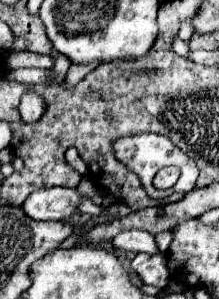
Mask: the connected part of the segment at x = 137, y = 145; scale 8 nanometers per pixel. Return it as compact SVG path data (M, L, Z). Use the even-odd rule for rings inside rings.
M138 134L138 136L126 136L126 138L120 138L116 144L114 144L114 152L116 152L116 158L122 160L132 172L136 172L142 180L142 186L146 188L148 196L150 198L164 198L164 196L170 196L172 192L190 192L196 184L196 178L198 178L198 166L192 158L188 158L176 144L172 144L172 140L168 140L168 136L160 136L160 134ZM164 166L178 166L182 170L182 176L180 180L168 188L168 190L158 190L154 188L152 180L156 176L156 172Z

